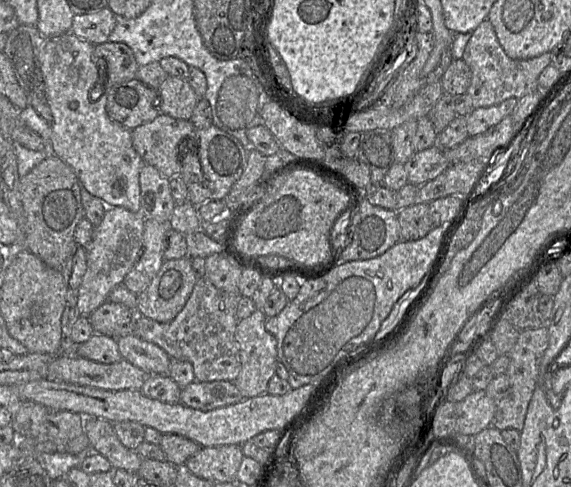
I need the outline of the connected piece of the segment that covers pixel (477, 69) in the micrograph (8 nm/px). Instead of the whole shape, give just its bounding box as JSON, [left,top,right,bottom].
[462,19,551,109]

